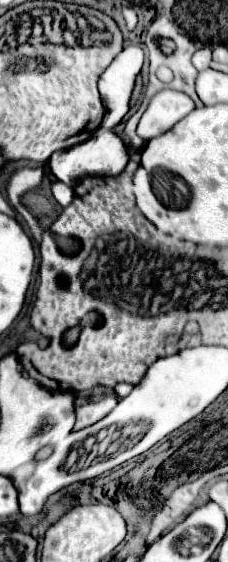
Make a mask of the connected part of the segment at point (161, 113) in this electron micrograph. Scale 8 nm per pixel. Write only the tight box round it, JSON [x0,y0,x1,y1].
[137,89,195,141]

